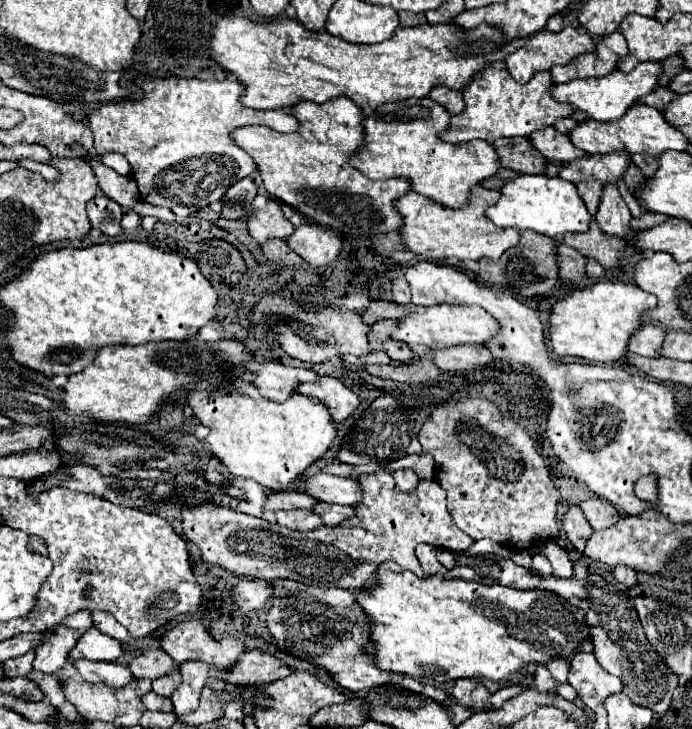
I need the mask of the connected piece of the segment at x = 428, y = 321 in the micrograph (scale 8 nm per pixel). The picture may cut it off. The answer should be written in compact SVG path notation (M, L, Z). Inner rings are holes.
M436 304L414 308L398 320L398 328L390 334L390 338L406 344L424 344L428 348L450 348L456 344L484 344L494 336L494 330L498 330L498 322L494 322L494 318L480 306Z

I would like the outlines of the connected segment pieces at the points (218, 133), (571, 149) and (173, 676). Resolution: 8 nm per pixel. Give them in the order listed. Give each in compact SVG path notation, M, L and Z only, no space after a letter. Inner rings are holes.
M138 78L134 80L138 88L142 88L142 98L136 100L118 100L106 102L104 106L92 110L88 114L88 126L94 134L96 154L104 156L106 152L118 152L126 156L132 168L132 178L138 184L138 192L142 202L154 206L166 206L176 216L186 218L202 210L200 206L208 206L224 196L224 192L238 180L256 172L254 160L234 142L230 140L230 130L248 124L262 124L278 132L294 132L298 122L290 112L284 110L254 110L246 108L238 102L242 94L242 86L236 86L232 80L196 80L196 78Z
M552 126L540 128L528 136L534 150L538 150L544 158L556 160L556 162L572 162L576 158L586 156L582 150L578 150L566 134L560 134Z
M174 670L174 672L166 674L166 676L156 678L154 680L154 692L160 694L160 696L170 696L172 690L174 690L174 686L178 686L178 678L180 678L178 670Z

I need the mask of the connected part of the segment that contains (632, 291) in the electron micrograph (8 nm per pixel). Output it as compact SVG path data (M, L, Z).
M598 282L576 288L566 298L558 300L550 310L548 340L558 360L572 356L592 364L610 364L626 354L626 342L630 332L640 326L640 318L650 306L656 306L656 298L638 290L634 284L624 282Z

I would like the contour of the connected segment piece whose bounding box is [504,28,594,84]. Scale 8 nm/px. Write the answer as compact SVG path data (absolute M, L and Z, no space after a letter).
M564 28L562 32L548 32L548 30L540 30L538 34L534 34L532 38L528 38L524 42L522 48L518 48L516 52L508 54L506 56L506 68L510 72L510 76L520 82L520 84L526 84L534 72L538 70L550 70L554 64L564 64L564 62L570 62L570 58L578 56L578 54L584 54L584 52L590 52L594 50L594 40L590 34L578 34L574 28Z

